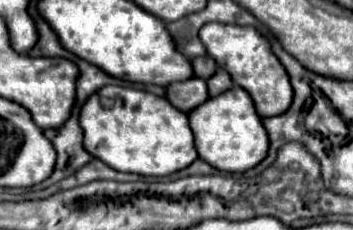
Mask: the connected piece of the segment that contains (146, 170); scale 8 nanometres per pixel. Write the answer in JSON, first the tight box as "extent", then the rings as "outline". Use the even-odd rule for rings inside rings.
{"extent":[80,85,198,177],"outline":[[[108,85],[100,89],[82,105],[80,125],[84,129],[86,151],[102,159],[116,171],[146,177],[166,177],[198,159],[188,115],[170,105],[166,97],[158,97],[142,89],[118,85]],[[102,97],[114,101],[112,109],[104,109],[100,105]]]}

